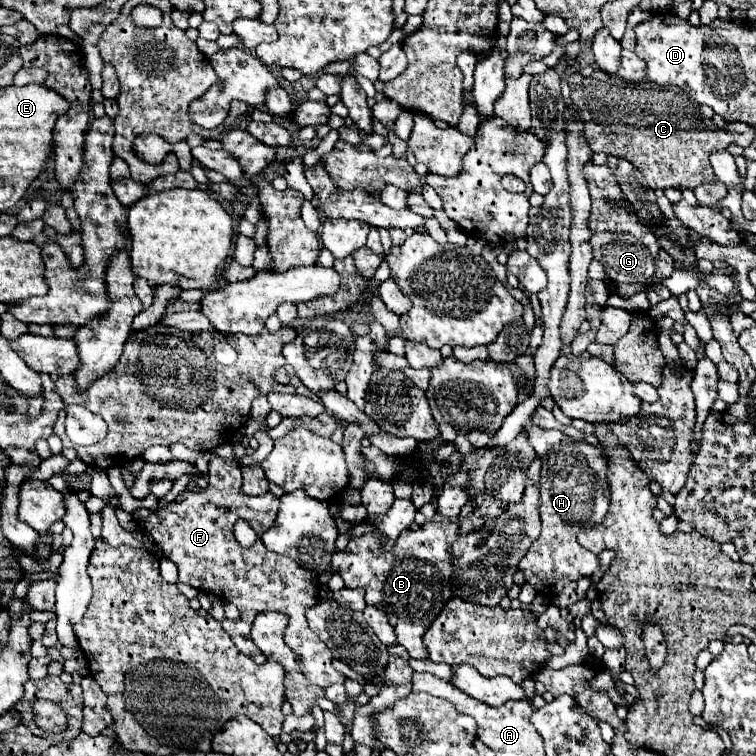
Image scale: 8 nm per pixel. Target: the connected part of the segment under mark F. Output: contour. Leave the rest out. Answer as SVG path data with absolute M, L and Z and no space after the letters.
M219 456L211 460L209 486L201 492L181 492L177 500L167 504L165 508L151 512L147 508L139 508L135 512L135 520L143 532L149 532L155 544L161 548L163 556L177 564L179 582L185 582L197 590L219 596L227 602L233 602L241 616L239 620L223 620L223 630L231 636L235 646L249 656L255 664L266 662L265 655L253 644L249 630L255 616L261 610L277 610L289 618L289 626L285 630L285 642L303 662L303 674L311 684L327 688L331 684L343 684L346 677L331 666L331 650L327 650L325 642L307 626L305 610L315 600L315 582L317 576L305 568L301 568L295 560L269 552L261 540L255 542L253 548L241 548L233 536L233 524L243 518L247 520L255 532L261 536L277 516L279 500L267 492L263 496L247 496L241 490L241 470L231 462L223 462Z

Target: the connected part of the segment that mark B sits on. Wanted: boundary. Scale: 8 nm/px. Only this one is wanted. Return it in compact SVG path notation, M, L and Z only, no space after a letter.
M451 520L425 522L419 530L405 530L399 534L391 552L381 550L379 534L363 534L349 540L343 552L333 554L331 570L341 574L347 588L363 588L367 604L383 610L397 634L397 642L409 652L409 658L427 658L423 646L423 634L435 616L443 610L445 602L453 596L449 578L451 566L451 544L459 534L459 526Z

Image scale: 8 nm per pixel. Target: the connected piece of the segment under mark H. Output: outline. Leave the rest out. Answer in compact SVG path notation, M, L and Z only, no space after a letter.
M527 424L523 432L527 432L531 446L541 456L543 468L539 482L541 536L519 562L519 570L535 590L541 590L540 594L553 599L566 584L581 576L591 576L599 568L597 556L577 542L577 524L601 518L609 508L607 460L599 448L587 442L577 442L559 430L543 430L535 424Z

